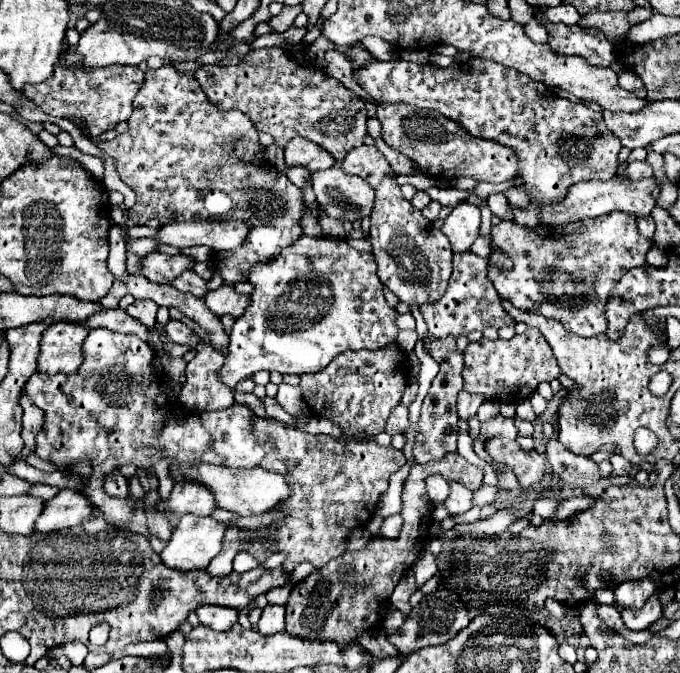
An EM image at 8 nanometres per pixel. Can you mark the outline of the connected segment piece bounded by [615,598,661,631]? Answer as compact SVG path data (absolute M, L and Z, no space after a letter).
M651 598L643 608L621 608L617 604L615 604L615 608L619 610L625 626L632 631L649 628L661 616L661 604L657 598Z

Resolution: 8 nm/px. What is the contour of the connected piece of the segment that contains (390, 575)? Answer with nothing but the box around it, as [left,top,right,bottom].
[285,454,483,648]

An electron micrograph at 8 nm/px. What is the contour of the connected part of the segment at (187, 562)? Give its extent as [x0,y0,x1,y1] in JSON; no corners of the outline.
[161,514,225,572]

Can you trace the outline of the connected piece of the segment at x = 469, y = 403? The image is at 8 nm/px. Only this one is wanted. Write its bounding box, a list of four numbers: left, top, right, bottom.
[457,390,485,420]

